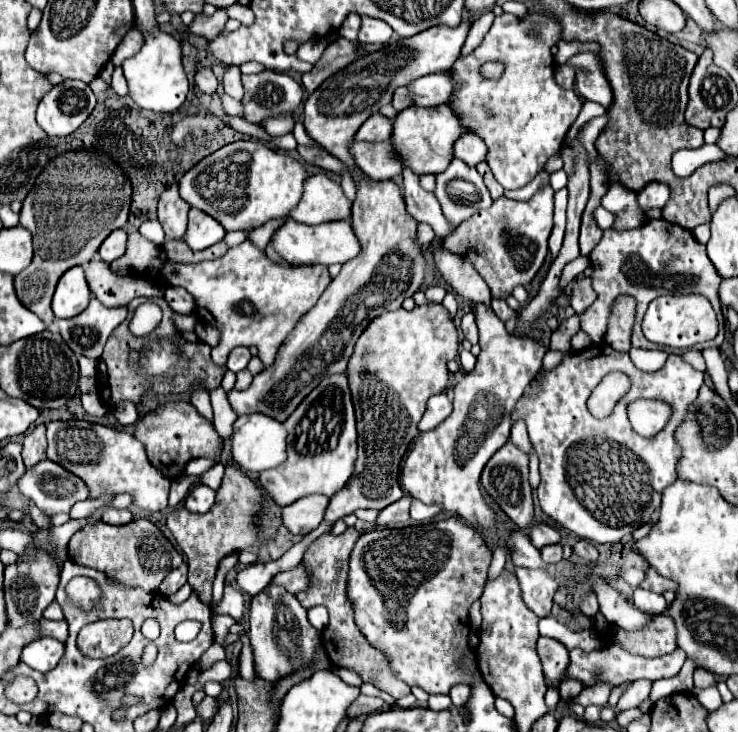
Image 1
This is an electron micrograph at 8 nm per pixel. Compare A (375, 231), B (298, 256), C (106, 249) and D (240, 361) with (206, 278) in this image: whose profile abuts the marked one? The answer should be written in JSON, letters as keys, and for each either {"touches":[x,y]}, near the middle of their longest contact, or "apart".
{"A":{"touches":[298,321]},"B":{"touches":[309,265]},"C":{"touches":[124,251]},"D":{"touches":[232,349]}}

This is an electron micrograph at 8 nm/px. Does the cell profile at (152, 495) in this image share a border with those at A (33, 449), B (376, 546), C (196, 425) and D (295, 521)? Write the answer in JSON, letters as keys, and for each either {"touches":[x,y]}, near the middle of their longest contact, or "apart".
{"A":{"touches":[46,441]},"B":"apart","C":{"touches":[148,458]},"D":"apart"}

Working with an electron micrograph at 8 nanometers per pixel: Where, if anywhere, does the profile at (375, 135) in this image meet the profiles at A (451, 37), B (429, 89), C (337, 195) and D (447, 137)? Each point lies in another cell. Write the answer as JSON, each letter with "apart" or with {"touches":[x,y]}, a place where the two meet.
{"A":{"touches":[363,123]},"B":"apart","C":"apart","D":{"touches":[392,130]}}

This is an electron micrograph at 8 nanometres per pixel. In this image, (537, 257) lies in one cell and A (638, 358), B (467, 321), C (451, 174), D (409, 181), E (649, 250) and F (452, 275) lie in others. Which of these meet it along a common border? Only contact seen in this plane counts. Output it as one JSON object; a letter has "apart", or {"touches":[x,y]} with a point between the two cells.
{"A":"apart","B":"apart","C":{"touches":[475,213]},"D":{"touches":[449,233]},"E":"apart","F":{"touches":[471,264]}}

